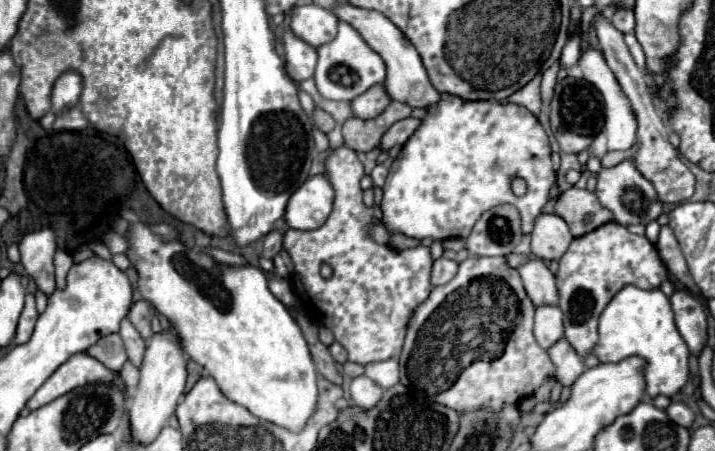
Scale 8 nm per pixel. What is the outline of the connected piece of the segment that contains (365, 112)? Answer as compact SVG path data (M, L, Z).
M374 85L361 96L351 100L351 110L355 118L361 120L373 120L391 104L391 98L385 92L383 85Z

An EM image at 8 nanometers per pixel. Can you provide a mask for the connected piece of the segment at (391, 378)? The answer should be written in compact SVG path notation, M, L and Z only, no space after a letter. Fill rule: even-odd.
M389 358L383 362L371 362L365 366L365 376L375 380L381 388L391 388L399 382L399 368L397 360Z

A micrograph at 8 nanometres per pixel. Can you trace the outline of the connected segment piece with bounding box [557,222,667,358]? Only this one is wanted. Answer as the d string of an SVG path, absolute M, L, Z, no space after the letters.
M607 222L589 234L573 238L569 250L559 260L557 272L559 308L563 312L567 342L581 358L589 356L597 344L597 320L609 300L627 284L653 290L665 280L667 268L663 266L657 248L645 236L631 234L617 222Z

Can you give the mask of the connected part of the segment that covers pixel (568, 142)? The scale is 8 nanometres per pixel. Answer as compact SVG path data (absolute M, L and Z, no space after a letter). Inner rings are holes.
M565 78L565 80L557 82L549 114L551 114L551 126L555 132L555 138L563 152L579 154L581 150L591 146L593 138L599 134L599 130L603 128L603 122L605 122L603 108L605 108L603 96L593 84L589 84L585 80L575 80L575 78Z

